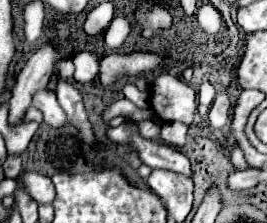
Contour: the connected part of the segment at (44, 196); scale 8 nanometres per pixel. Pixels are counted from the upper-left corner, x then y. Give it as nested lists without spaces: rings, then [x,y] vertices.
[[[27,172],[23,174],[23,182],[29,190],[29,194],[39,202],[39,204],[49,204],[53,200],[53,182],[47,176],[35,174],[35,172]]]

